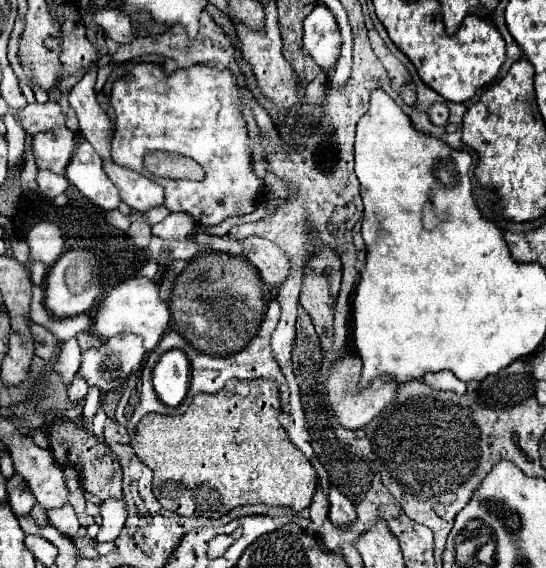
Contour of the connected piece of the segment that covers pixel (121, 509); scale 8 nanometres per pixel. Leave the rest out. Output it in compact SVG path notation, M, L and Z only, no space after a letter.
M107 498L101 502L101 530L97 534L99 542L115 542L115 538L121 534L125 520L127 520L127 506L123 500Z

